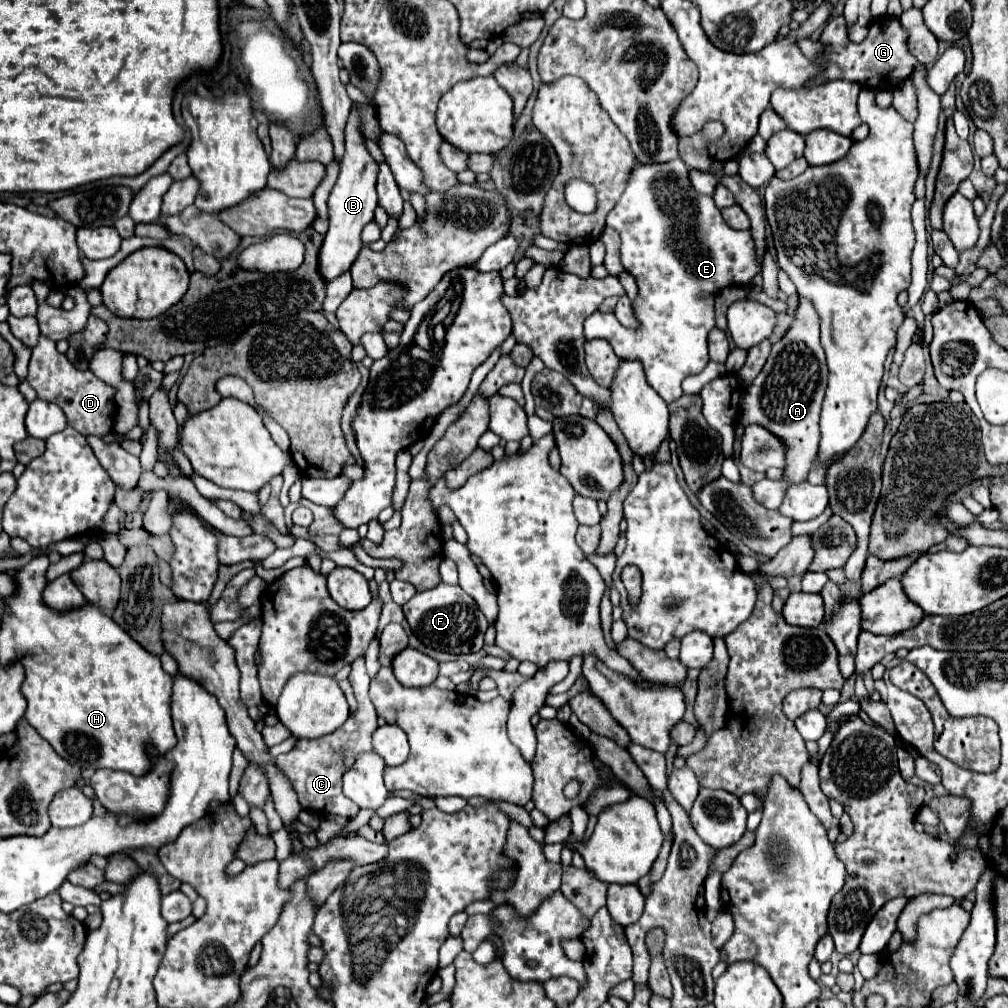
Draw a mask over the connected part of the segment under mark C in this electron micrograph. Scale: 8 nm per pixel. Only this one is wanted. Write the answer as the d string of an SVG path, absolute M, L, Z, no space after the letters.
M360 657L352 665L352 673L350 673L348 679L352 683L352 689L354 689L354 695L356 695L356 701L358 701L358 707L350 715L350 719L330 735L324 735L324 737L318 737L318 739L312 739L312 741L298 739L292 751L276 757L276 767L290 781L292 789L298 795L302 809L310 811L310 813L330 813L330 815L352 818L360 811L356 804L351 804L349 799L344 796L342 775L348 771L348 767L354 765L354 761L360 753L372 751L372 733L378 727L376 725L376 711L374 711L370 697L368 697L370 677L366 673L364 657Z

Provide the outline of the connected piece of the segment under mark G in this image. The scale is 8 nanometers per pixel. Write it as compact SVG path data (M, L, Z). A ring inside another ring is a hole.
M886 15L886 17L872 21L870 33L862 43L850 43L850 39L846 35L846 27L844 27L844 17L836 17L824 27L824 33L818 41L812 41L812 39L796 41L796 45L808 59L812 59L816 53L820 53L820 49L826 49L824 71L816 79L806 83L806 87L820 85L830 79L848 79L848 81L856 81L862 87L892 89L892 87L896 87L896 83L908 79L918 63L916 59L912 59L912 55L908 55L904 39L906 39L906 31L900 27L900 21Z

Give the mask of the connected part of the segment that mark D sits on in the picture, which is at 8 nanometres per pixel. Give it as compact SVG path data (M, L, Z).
M40 335L38 345L32 349L32 359L28 367L28 383L38 393L38 399L56 403L72 429L76 429L82 435L106 435L112 431L114 425L114 389L100 381L92 371L76 369L66 355L60 355L56 351L56 343L44 335Z

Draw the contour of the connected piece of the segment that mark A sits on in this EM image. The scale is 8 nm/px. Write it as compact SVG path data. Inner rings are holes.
M800 297L794 321L790 323L784 337L772 345L772 353L764 369L740 399L740 423L744 427L760 425L768 429L774 437L782 441L786 449L786 467L782 479L762 479L760 483L752 485L756 501L764 503L764 507L768 509L778 509L784 501L786 489L790 485L806 481L810 473L810 467L818 455L818 417L826 393L826 379L828 367L824 349L820 345L820 317L814 305L806 297Z

